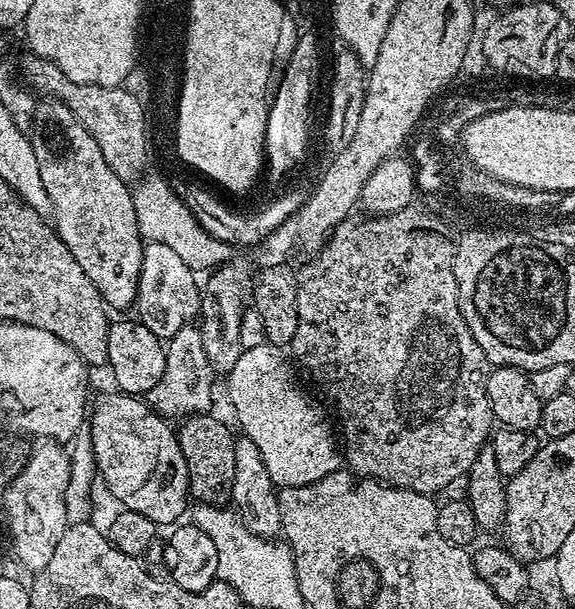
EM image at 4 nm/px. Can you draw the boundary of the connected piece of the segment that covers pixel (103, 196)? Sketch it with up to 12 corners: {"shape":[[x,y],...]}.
{"shape":[[62,100],[31,129],[58,238],[110,309],[137,302],[130,185]]}

